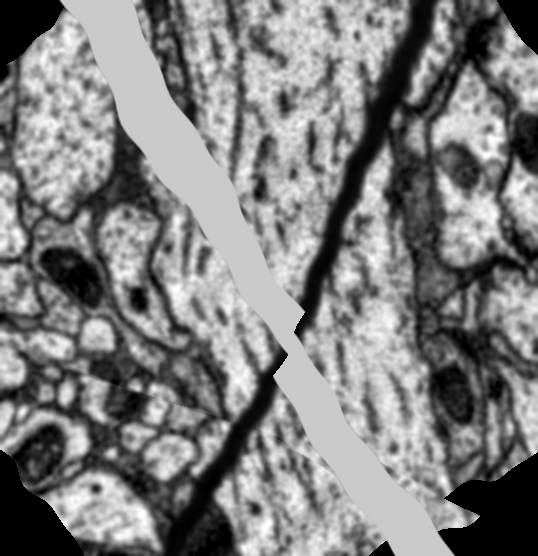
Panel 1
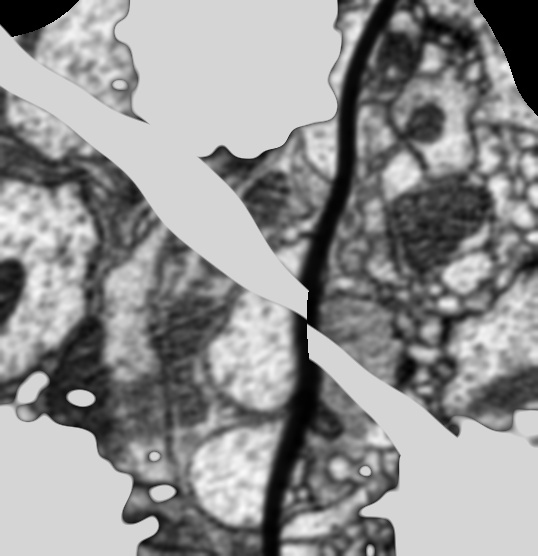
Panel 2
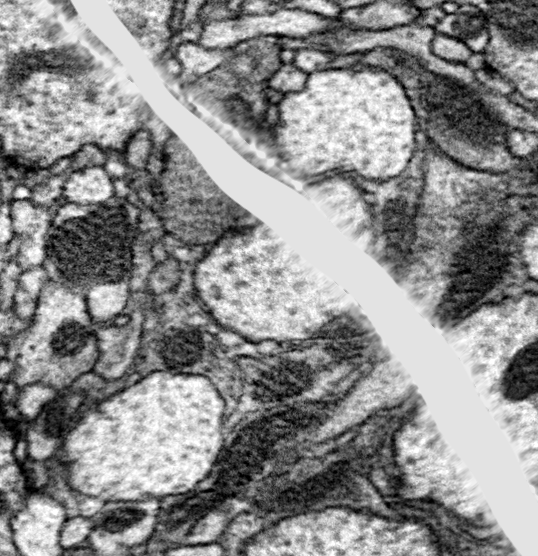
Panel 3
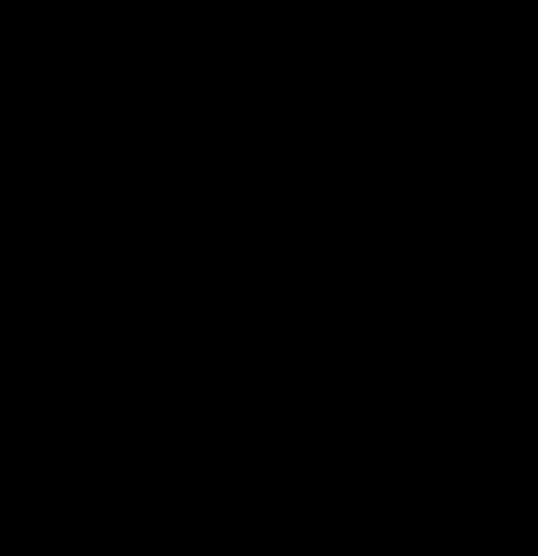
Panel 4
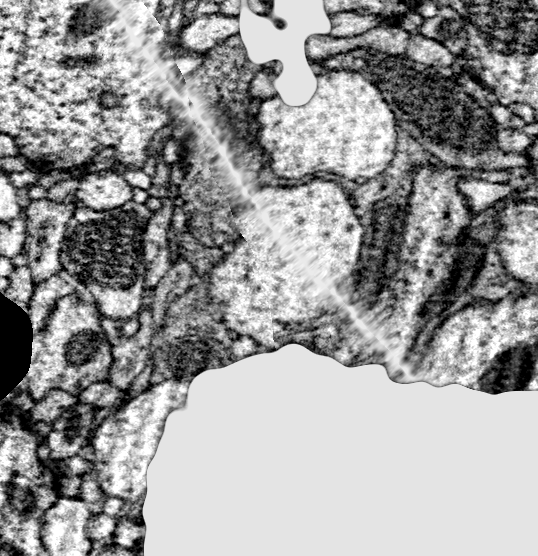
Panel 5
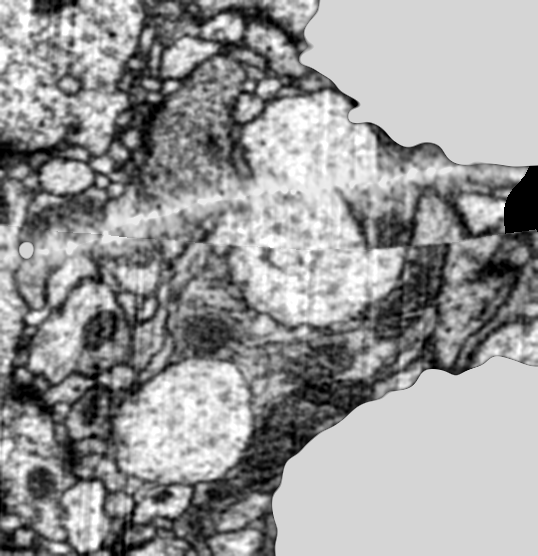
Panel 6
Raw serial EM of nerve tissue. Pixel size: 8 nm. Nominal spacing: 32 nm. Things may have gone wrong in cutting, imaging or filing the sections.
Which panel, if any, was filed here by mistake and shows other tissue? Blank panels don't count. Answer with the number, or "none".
1

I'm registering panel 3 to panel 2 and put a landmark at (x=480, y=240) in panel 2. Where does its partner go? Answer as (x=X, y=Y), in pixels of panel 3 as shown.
(x=68, y=209)

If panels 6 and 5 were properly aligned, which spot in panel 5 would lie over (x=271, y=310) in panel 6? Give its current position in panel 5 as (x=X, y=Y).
(x=254, y=331)

